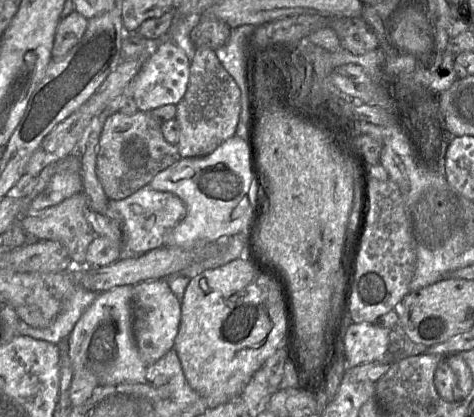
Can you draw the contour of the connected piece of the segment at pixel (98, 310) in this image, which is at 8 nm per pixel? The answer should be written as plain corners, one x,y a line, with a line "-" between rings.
123,285
97,294
94,302
82,314
79,321
66,339
68,355
74,375
80,371
93,374
98,386
117,385
120,383
144,383
146,366
141,360
133,334
133,286

